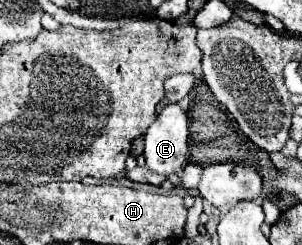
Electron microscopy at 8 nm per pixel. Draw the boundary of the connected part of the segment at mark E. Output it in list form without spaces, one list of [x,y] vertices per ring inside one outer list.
[[[165,105],[145,133],[145,165],[163,177],[175,175],[189,163],[189,119],[179,105]]]

